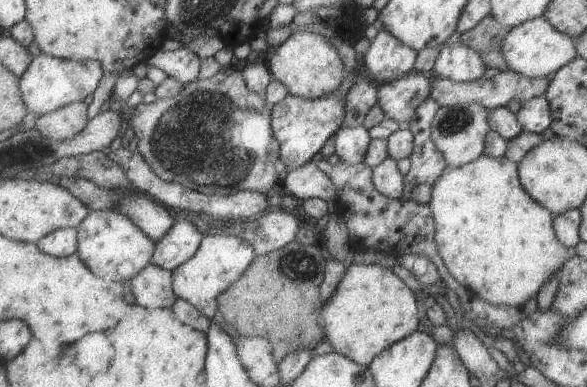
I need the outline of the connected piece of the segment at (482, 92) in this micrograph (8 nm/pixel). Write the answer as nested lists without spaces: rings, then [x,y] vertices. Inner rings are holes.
[[[507,69],[490,79],[476,79],[473,81],[456,82],[446,77],[430,75],[429,96],[432,97],[439,106],[453,107],[457,104],[476,103],[485,109],[505,105],[510,98],[516,98],[520,103],[530,100],[532,97],[542,95],[549,83],[549,78],[529,79],[517,72]]]

